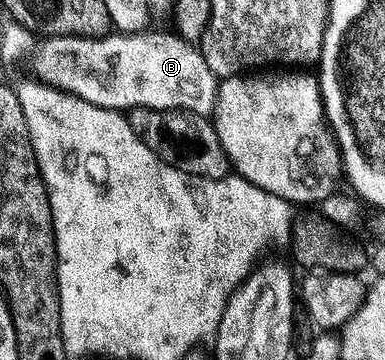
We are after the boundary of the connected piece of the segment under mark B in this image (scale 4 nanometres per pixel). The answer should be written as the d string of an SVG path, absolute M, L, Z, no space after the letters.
M112 32L105 38L47 38L46 41L34 51L30 59L31 70L36 79L42 82L44 86L51 86L54 90L62 90L65 94L72 94L89 104L93 104L102 110L117 110L120 112L130 112L137 108L149 108L150 110L183 110L187 114L199 114L202 116L211 116L215 112L215 102L218 100L220 79L209 70L209 65L203 59L203 54L199 48L192 43L186 42L184 38L179 37L178 33L171 34L151 34L144 32L141 34L120 34Z

